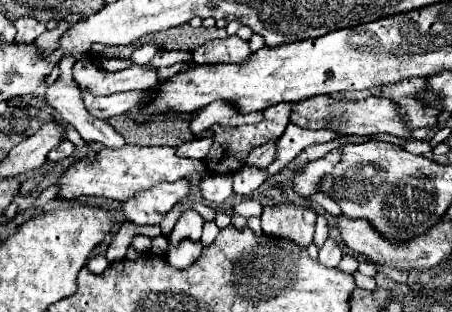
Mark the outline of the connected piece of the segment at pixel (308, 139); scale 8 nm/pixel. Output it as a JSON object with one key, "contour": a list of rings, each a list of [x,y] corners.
{"contour":[[[287,125],[283,135],[277,139],[279,149],[275,161],[269,165],[271,175],[279,173],[289,161],[293,161],[305,147],[309,145],[322,144],[331,141],[337,137],[336,133],[327,129],[309,130],[299,129],[297,125]]]}

